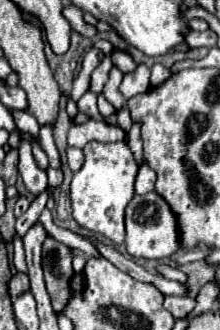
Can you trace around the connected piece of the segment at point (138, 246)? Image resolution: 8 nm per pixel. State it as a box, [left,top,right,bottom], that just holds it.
[125,203,181,259]

